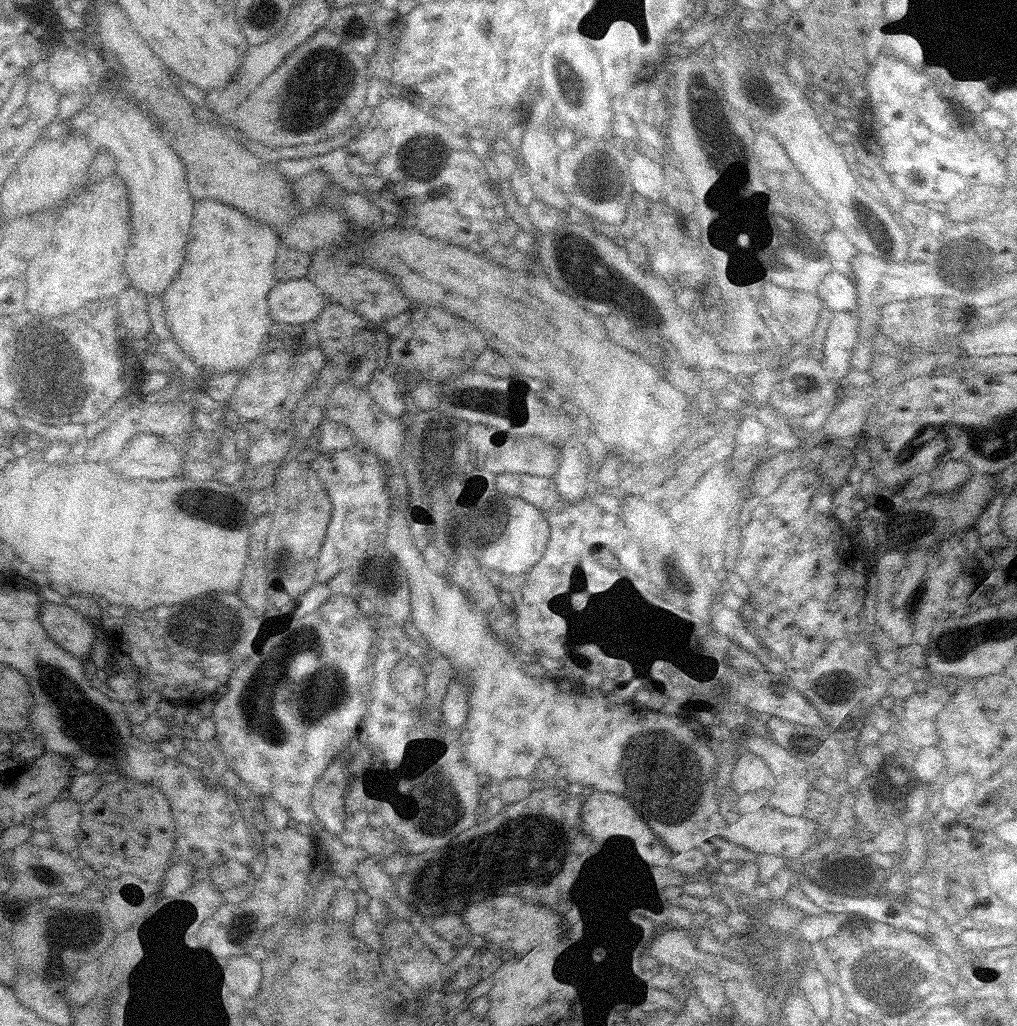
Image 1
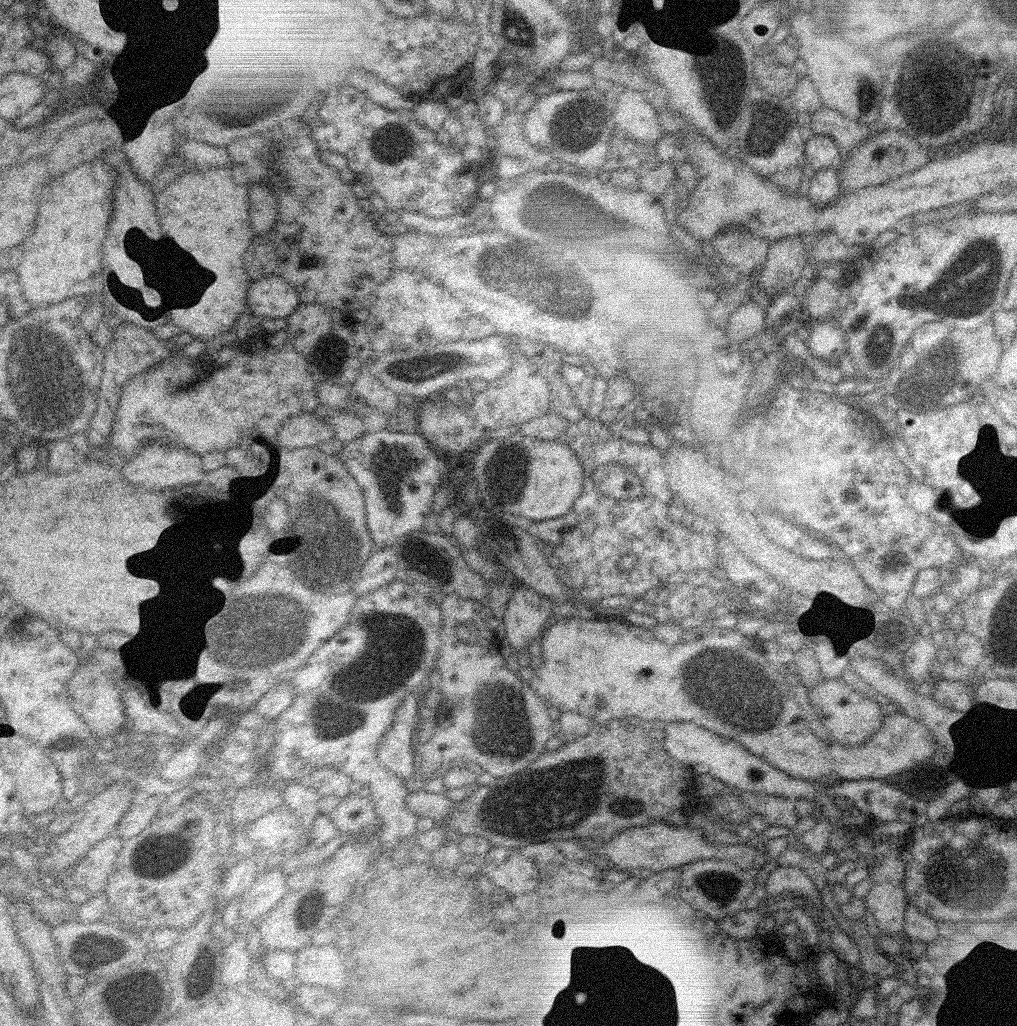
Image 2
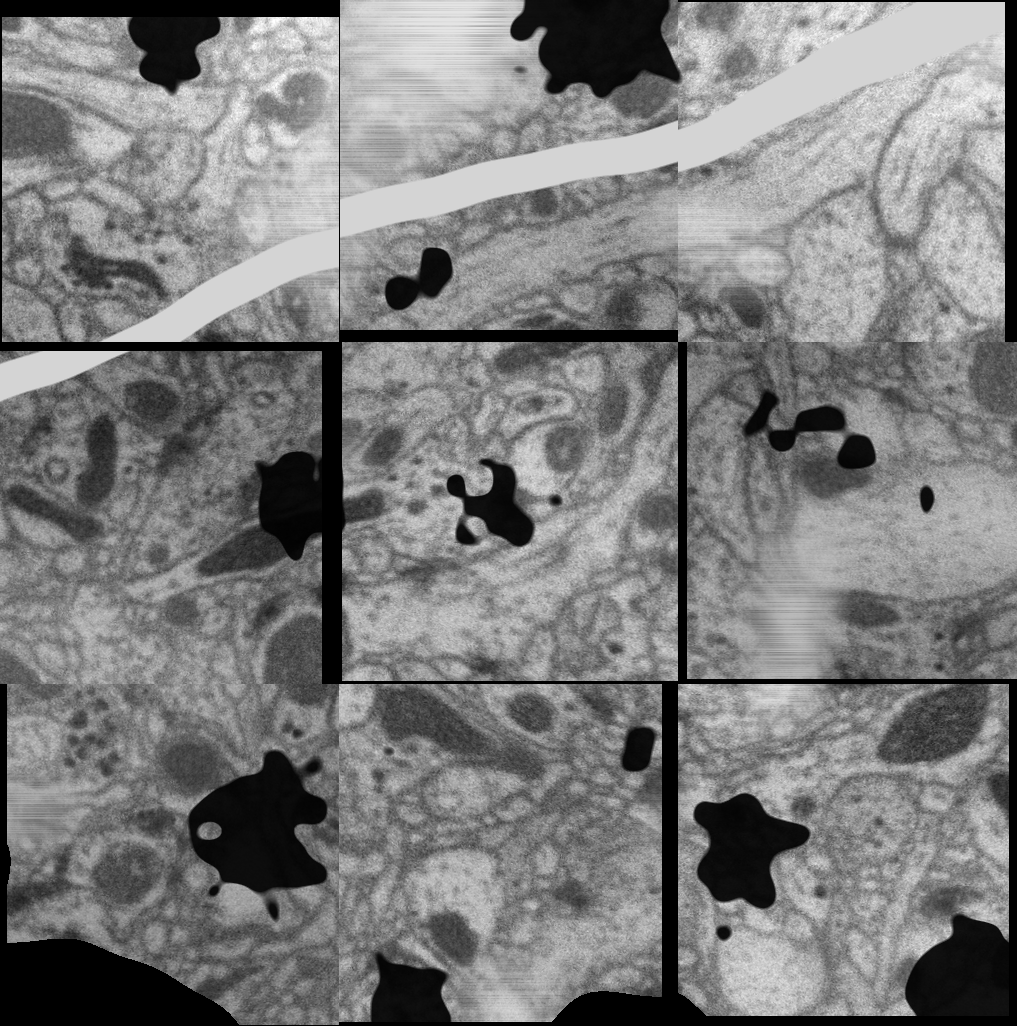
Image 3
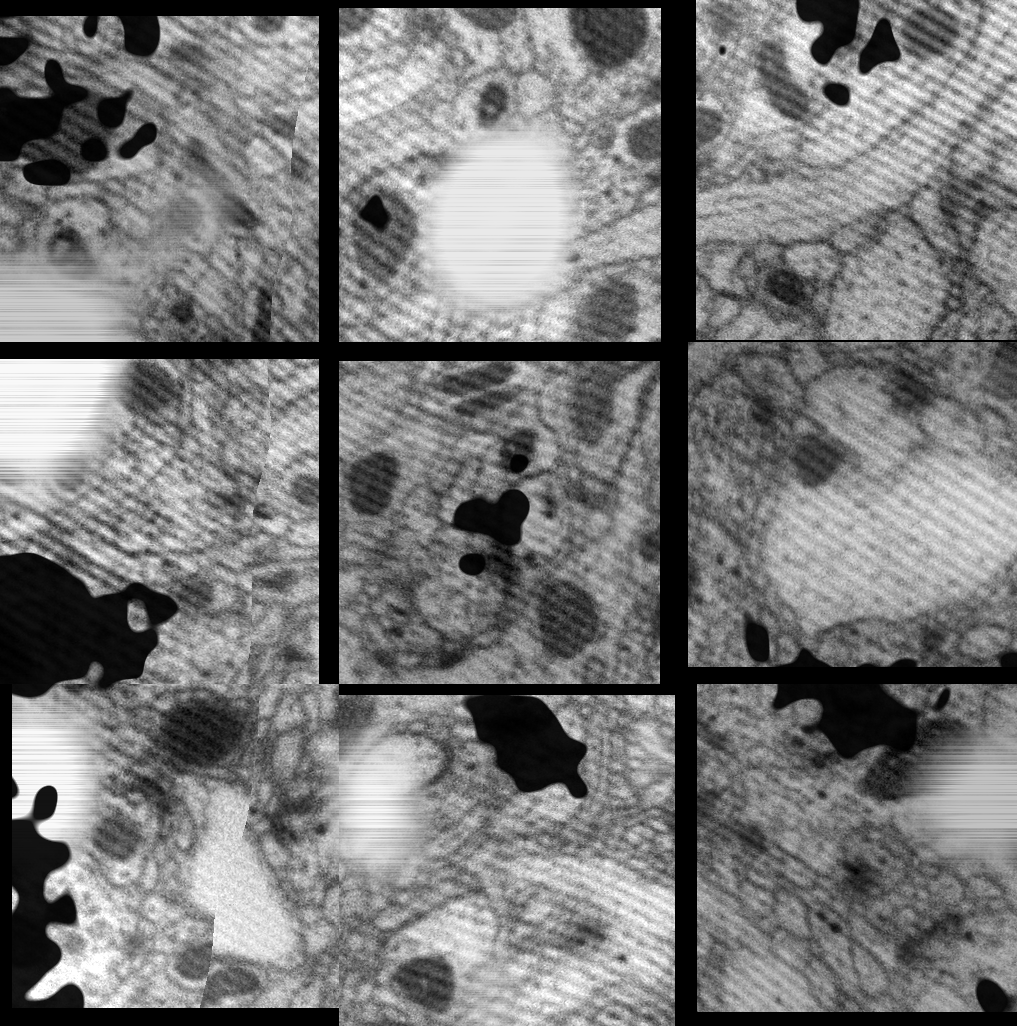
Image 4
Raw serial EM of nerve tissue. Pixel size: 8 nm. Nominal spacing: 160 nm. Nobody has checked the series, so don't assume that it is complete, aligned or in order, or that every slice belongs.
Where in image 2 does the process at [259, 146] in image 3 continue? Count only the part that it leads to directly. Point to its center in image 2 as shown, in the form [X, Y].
[820, 153]

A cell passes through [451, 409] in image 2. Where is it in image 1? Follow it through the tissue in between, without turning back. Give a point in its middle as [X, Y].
[526, 456]

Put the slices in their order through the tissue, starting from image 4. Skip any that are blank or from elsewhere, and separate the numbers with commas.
4, 3, 1, 2

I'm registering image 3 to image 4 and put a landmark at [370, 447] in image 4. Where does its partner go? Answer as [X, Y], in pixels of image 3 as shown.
[412, 392]

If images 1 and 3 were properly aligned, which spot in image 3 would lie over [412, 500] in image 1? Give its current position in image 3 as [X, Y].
[639, 438]

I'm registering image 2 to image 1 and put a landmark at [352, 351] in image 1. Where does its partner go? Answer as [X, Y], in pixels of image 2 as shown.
[325, 338]

